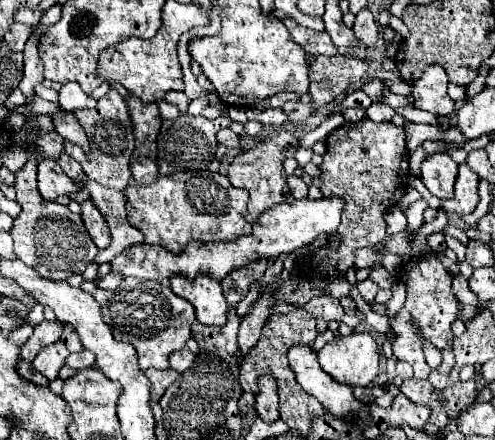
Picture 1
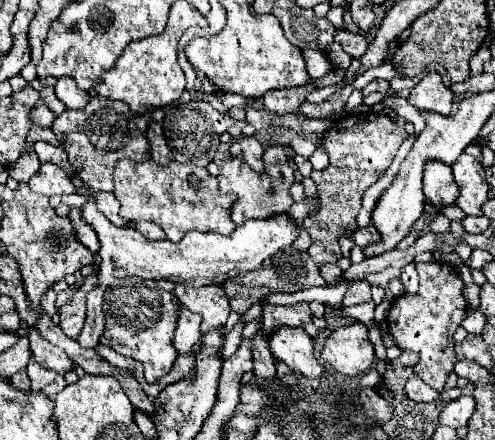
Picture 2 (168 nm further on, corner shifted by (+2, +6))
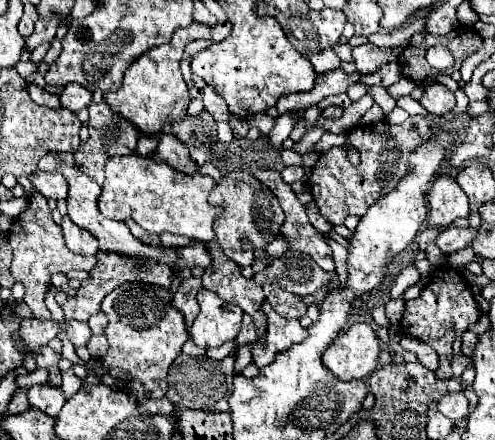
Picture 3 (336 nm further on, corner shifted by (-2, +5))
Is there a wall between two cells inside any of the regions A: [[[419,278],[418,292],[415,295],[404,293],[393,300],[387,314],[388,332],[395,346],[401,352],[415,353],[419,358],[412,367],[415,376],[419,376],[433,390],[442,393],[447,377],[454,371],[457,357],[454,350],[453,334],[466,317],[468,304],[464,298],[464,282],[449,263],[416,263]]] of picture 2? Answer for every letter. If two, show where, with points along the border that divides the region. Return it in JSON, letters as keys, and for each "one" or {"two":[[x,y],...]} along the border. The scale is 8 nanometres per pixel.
{"A":"one"}

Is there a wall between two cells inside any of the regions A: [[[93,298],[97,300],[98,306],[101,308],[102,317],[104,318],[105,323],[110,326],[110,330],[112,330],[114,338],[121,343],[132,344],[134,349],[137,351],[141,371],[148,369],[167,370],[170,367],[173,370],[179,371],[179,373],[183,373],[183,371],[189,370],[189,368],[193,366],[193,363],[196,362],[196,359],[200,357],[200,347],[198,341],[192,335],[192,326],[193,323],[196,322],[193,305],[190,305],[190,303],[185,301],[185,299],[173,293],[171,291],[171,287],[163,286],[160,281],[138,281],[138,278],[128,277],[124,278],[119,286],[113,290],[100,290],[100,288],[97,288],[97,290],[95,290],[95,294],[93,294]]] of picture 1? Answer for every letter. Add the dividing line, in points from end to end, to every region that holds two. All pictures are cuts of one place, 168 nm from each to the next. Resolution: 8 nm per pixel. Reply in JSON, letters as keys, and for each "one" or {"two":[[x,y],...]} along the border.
{"A":{"two":[[191,334],[185,343],[168,357],[168,364],[170,366]]}}

